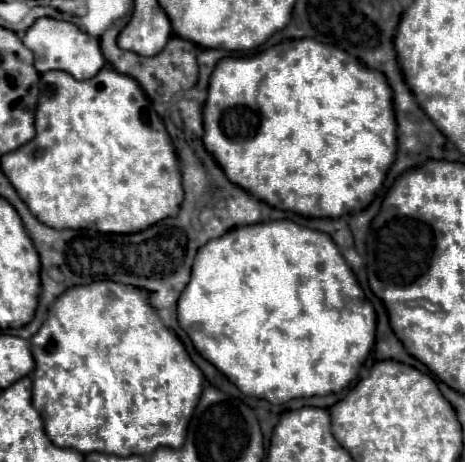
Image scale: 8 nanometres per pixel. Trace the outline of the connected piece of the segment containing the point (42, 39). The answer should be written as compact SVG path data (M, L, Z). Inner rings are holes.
M37 18L35 24L25 32L23 44L35 56L35 68L43 74L47 70L63 70L77 80L93 78L103 66L105 58L99 50L99 40L85 34L71 22L61 22L55 18Z

